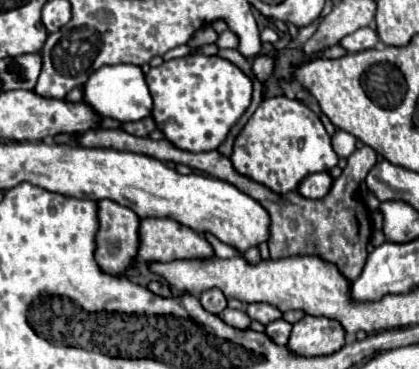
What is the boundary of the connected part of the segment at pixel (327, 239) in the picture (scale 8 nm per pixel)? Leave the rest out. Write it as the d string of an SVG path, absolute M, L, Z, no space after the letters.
M87 130L85 134L79 136L79 144L87 148L115 148L123 152L135 152L135 154L145 154L151 158L157 158L161 162L175 162L175 164L185 164L193 170L201 170L205 174L211 174L219 180L225 180L233 186L237 186L241 192L249 194L257 202L261 202L269 216L271 216L271 240L269 240L269 252L273 260L287 258L287 256L317 256L325 262L331 262L339 268L339 272L347 280L355 280L359 276L359 268L363 268L363 260L367 260L367 242L371 238L371 224L369 224L369 212L367 206L355 196L357 186L365 180L367 172L373 168L377 162L377 154L373 148L363 146L361 150L355 150L347 158L347 166L343 168L341 176L333 180L331 190L319 198L319 200L309 200L303 198L299 192L287 192L287 194L277 194L269 190L267 186L253 182L251 178L239 174L231 160L221 156L217 150L215 152L183 152L175 148L167 140L149 140L149 138L137 138L131 136L123 130Z

